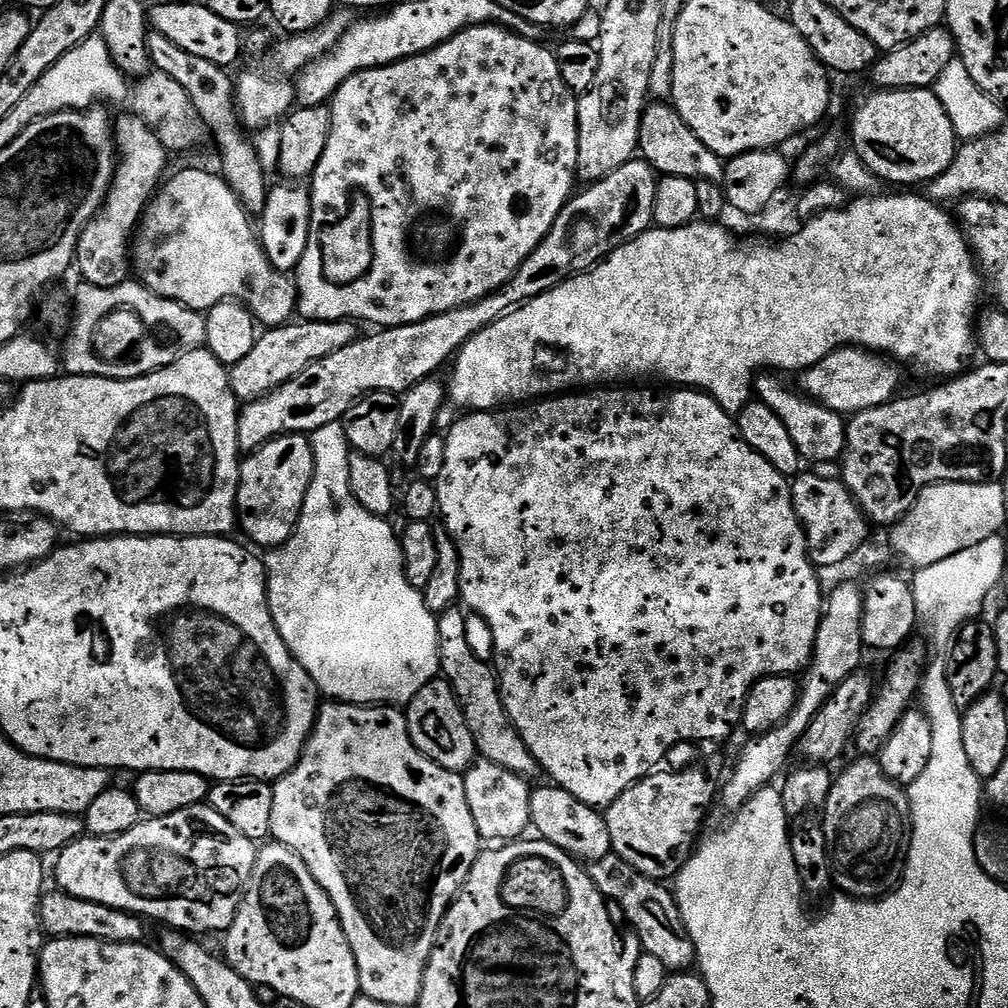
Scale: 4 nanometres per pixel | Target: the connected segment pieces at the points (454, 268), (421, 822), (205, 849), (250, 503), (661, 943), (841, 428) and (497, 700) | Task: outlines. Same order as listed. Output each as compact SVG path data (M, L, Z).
M498 23L482 24L476 27L469 27L454 37L450 37L444 44L440 44L429 52L420 53L414 57L398 61L396 64L386 65L384 68L367 69L364 72L356 73L335 92L330 100L332 110L332 128L326 142L326 150L318 162L318 166L310 177L310 195L312 198L312 217L308 227L308 241L306 250L300 259L300 265L296 267L294 273L294 287L298 297L298 312L304 320L347 320L349 322L361 322L365 320L368 324L380 324L381 329L397 328L403 324L413 324L419 320L425 320L431 316L436 316L446 310L460 308L464 304L473 304L484 296L490 295L500 289L508 279L514 275L534 254L534 250L546 238L558 218L558 214L567 206L569 200L574 195L572 183L577 183L578 173L576 163L578 162L578 110L576 109L578 100L572 91L562 82L562 74L558 74L558 62L556 53L550 47L543 48L542 43L535 39L528 39L524 36L516 35L506 27L501 27Z
M339 702L325 703L325 708L321 707L316 714L316 723L313 724L311 732L308 734L308 743L304 746L304 751L300 754L300 759L296 761L290 771L280 777L279 780L272 784L272 793L274 794L274 810L270 810L270 826L272 831L270 833L271 839L277 844L284 844L290 850L294 850L302 858L302 862L306 862L306 866L310 870L310 874L314 874L314 878L319 884L323 886L332 897L332 904L336 907L336 913L340 919L342 930L348 939L348 945L351 946L352 952L356 956L356 969L358 970L358 979L360 979L360 990L363 995L369 996L374 1002L384 1002L389 1006L400 1004L404 1000L404 996L415 997L419 993L420 985L422 983L422 968L418 963L412 961L412 955L420 948L420 943L427 938L428 935L439 933L440 923L444 921L444 915L448 913L448 906L460 894L460 889L464 887L466 878L470 874L470 870L474 866L476 857L480 855L482 848L478 843L480 840L480 831L476 829L474 818L470 814L470 806L466 802L466 790L464 789L463 779L457 773L448 772L442 766L435 764L433 760L426 759L425 756L415 746L412 745L412 739L408 736L408 722L403 711L397 710L392 706L365 706L362 704L342 704Z
M207 803L195 804L169 816L141 819L133 828L117 836L76 840L55 857L55 887L74 898L98 902L120 912L131 912L149 921L161 920L176 928L172 930L184 934L224 934L236 917L240 897L254 870L257 851L257 841L246 838L246 834L238 834L218 810Z
M307 435L281 436L268 441L256 449L241 463L240 485L236 495L236 506L242 517L242 532L249 536L263 550L275 550L285 544L295 532L300 522L300 514L304 511L304 499L312 481L314 458L312 457L312 441Z
M615 854L591 861L586 871L605 901L616 900L617 906L624 911L625 918L636 931L635 939L647 955L653 956L666 970L688 970L696 964L696 948L676 908L675 895L669 889L667 892L663 883L633 872L632 867Z
M761 375L760 385L757 388L755 385L754 392L755 395L756 392L760 395L757 396L759 403L770 406L770 410L774 410L778 418L782 418L797 452L805 461L813 460L816 464L828 464L831 460L839 461L843 457L844 443L848 438L845 417L841 413L831 412L829 408L823 408L821 404L805 398L799 391L791 392L790 389L783 388L772 376L775 375Z
M444 624L442 628L442 643L440 645L440 670L443 679L451 684L456 701L464 711L464 721L476 743L477 753L483 759L494 762L506 770L525 778L539 777L540 765L530 754L530 750L517 734L515 726L508 718L504 709L504 699L500 697L497 677L493 669L484 660L479 660L468 649L468 644L460 640L460 632L452 624Z

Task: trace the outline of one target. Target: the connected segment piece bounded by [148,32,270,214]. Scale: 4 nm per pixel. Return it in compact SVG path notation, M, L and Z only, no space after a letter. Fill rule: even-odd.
M152 32L148 37L148 59L154 65L155 71L166 74L186 90L190 102L194 104L194 110L198 110L201 119L204 120L204 127L216 139L216 144L220 147L220 169L219 175L228 184L232 193L240 199L240 205L249 214L259 214L264 211L264 203L268 201L270 191L269 177L262 170L262 162L256 153L255 143L251 139L247 140L245 129L242 127L239 111L236 107L236 89L233 77L228 77L229 73L223 68L219 68L214 62L206 62L206 58L197 58L195 54L186 54L178 46L174 46L168 38L162 38L162 34Z

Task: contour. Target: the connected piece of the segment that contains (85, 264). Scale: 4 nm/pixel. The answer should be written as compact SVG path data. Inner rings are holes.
M127 115L120 121L117 119L114 124L114 148L118 159L114 164L112 185L108 187L95 219L82 230L76 243L74 268L75 271L80 271L80 276L88 283L89 289L117 288L129 279L130 245L133 243L134 233L148 201L156 195L162 183L164 163L170 160L169 153L160 145L156 133L136 119L135 115Z

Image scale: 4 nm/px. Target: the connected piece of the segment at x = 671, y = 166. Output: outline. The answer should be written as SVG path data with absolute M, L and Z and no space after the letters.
M652 102L645 107L640 119L639 155L660 176L677 176L691 180L723 181L725 161L713 154L705 144L686 126L675 107L668 102Z

